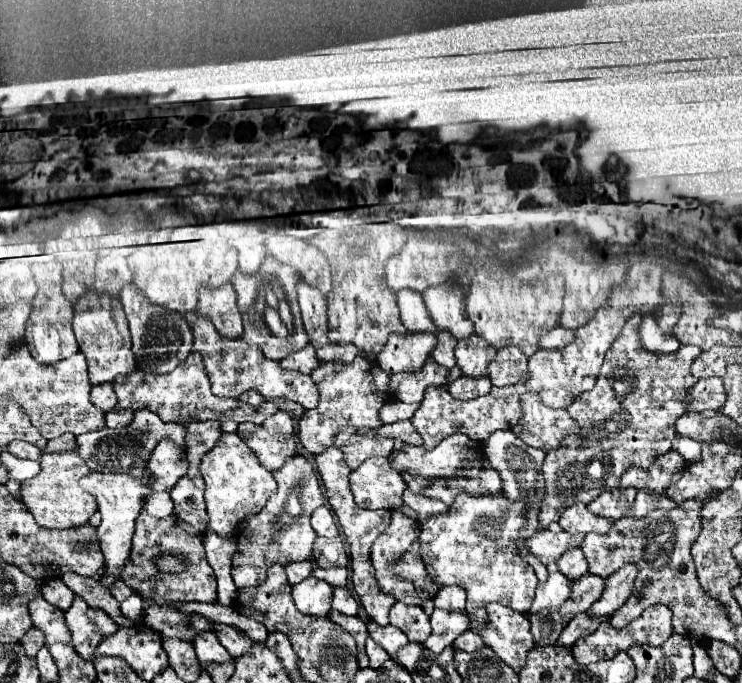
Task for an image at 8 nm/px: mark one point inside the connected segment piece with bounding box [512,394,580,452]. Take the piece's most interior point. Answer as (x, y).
(542, 427)

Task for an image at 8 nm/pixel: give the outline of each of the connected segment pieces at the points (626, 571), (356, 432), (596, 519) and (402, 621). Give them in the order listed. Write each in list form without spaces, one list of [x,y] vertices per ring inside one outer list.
[[[626,564],[610,578],[606,578],[604,596],[596,604],[592,604],[588,612],[592,612],[592,616],[614,614],[624,604],[624,600],[628,600],[628,596],[632,594],[632,584],[636,582],[636,574],[638,574],[636,564]]]
[[[360,354],[350,364],[320,364],[310,376],[318,386],[320,400],[314,410],[304,410],[298,430],[298,438],[310,454],[318,454],[328,446],[336,446],[344,452],[344,460],[352,470],[358,468],[368,456],[392,454],[394,440],[366,434],[366,430],[378,430],[382,426],[380,408],[388,400],[390,376],[384,374],[376,362],[370,362]]]
[[[576,502],[562,512],[558,524],[570,534],[578,534],[578,532],[582,532],[582,534],[588,534],[588,532],[606,534],[608,528],[612,526],[612,520],[600,518],[600,516],[588,512],[588,508],[582,502]]]
[[[396,602],[390,610],[390,624],[402,630],[410,642],[424,642],[430,634],[430,618],[420,606]]]

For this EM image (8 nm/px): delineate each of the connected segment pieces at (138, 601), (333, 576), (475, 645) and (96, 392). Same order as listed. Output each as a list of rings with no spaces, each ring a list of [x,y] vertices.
[[[132,594],[128,600],[124,600],[124,602],[120,604],[120,610],[122,610],[122,614],[124,614],[126,618],[138,620],[140,614],[142,614],[142,598],[140,598],[138,594]]]
[[[316,568],[312,576],[328,582],[334,588],[344,588],[348,584],[348,570],[346,568]]]
[[[466,630],[464,634],[460,634],[460,636],[456,638],[456,642],[454,642],[454,648],[464,650],[464,652],[474,652],[474,650],[480,650],[480,648],[484,648],[484,646],[486,646],[486,644],[484,644],[482,636],[478,636],[478,634],[470,632],[470,630]]]
[[[100,384],[94,386],[90,392],[90,400],[94,402],[94,406],[98,406],[102,412],[110,412],[116,408],[116,392],[112,388],[112,384]]]

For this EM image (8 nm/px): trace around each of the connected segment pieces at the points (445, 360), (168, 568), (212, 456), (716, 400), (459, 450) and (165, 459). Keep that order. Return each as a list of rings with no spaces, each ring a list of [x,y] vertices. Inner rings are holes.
[[[438,332],[438,346],[432,352],[432,358],[446,368],[456,366],[456,358],[454,358],[454,346],[456,346],[456,338],[450,336],[450,332]]]
[[[164,554],[164,556],[158,558],[158,568],[162,572],[180,572],[180,570],[184,570],[182,560],[176,558],[176,556],[170,556],[170,554]]]
[[[222,434],[216,446],[202,458],[200,472],[206,482],[204,500],[208,512],[208,530],[214,530],[222,538],[236,536],[250,516],[258,514],[268,498],[276,490],[276,480],[270,470],[266,470],[252,450],[240,440],[238,434]]]
[[[720,378],[698,380],[684,398],[684,406],[688,412],[704,412],[704,410],[720,410],[726,402],[726,390]]]
[[[452,434],[444,438],[436,448],[426,450],[422,446],[404,446],[388,460],[402,472],[412,472],[426,478],[456,476],[468,460],[480,454],[480,442],[470,440],[466,434]]]
[[[168,438],[160,440],[148,462],[150,488],[156,492],[168,492],[186,474],[186,468],[188,462],[184,448]]]

